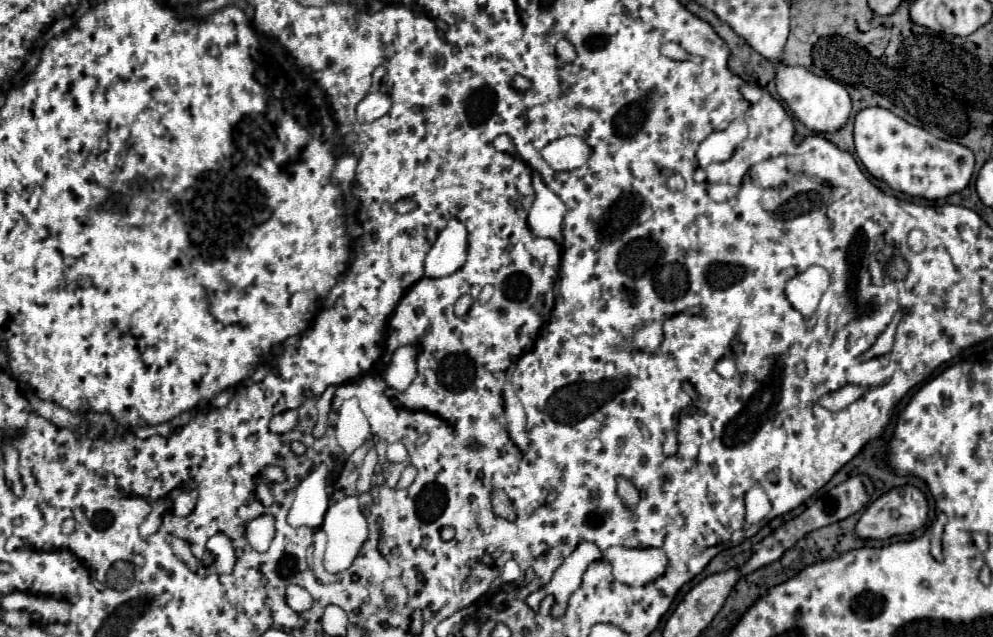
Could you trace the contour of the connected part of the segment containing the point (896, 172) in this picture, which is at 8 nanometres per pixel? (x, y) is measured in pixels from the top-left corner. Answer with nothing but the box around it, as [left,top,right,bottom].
[855,108,973,200]

